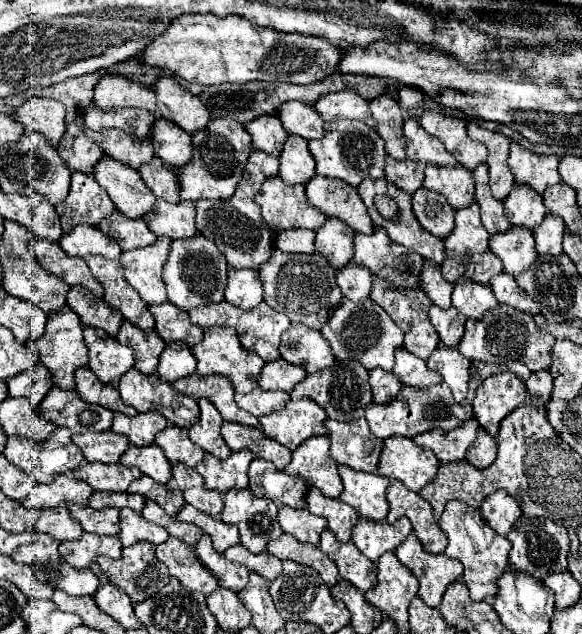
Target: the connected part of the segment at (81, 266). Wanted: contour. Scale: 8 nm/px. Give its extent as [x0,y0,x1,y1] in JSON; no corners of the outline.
[32,236,102,296]

